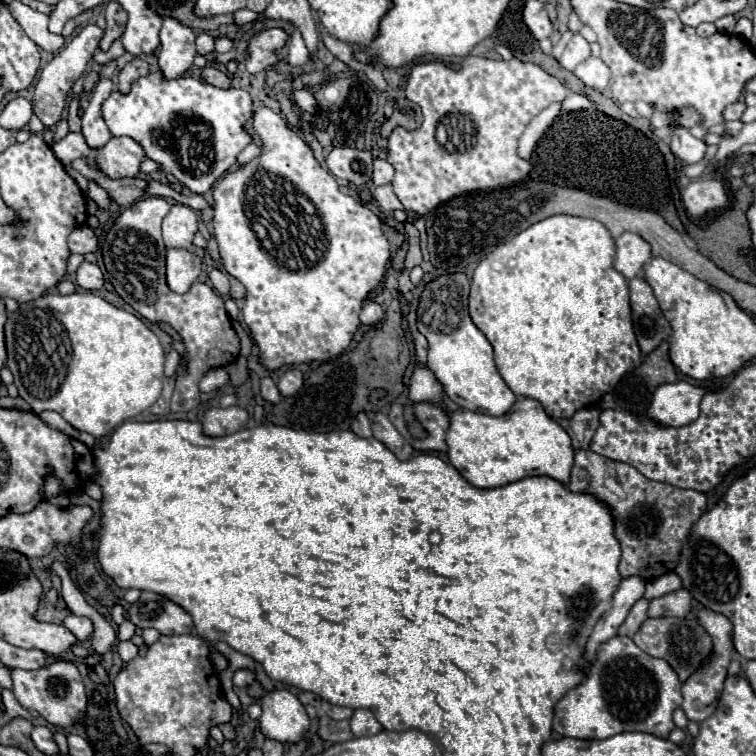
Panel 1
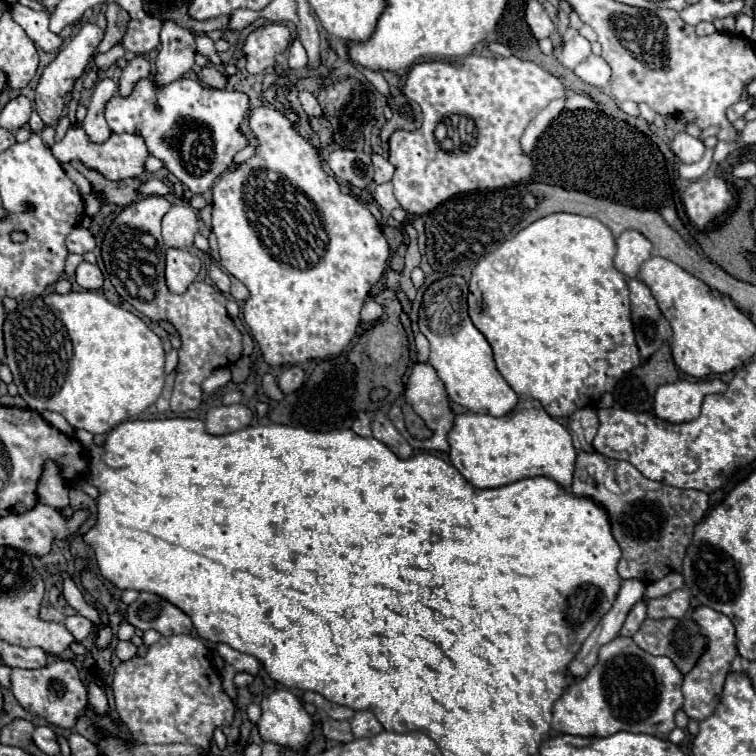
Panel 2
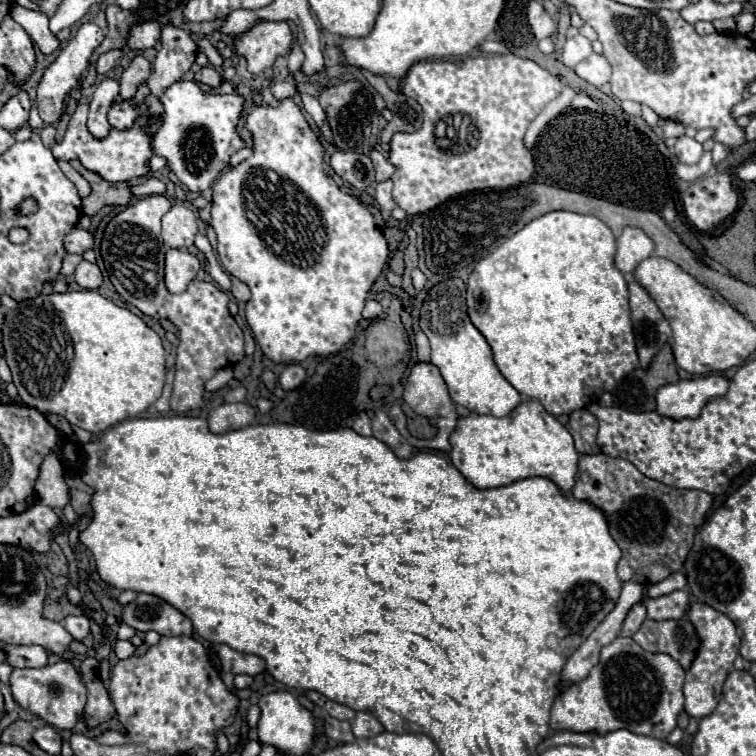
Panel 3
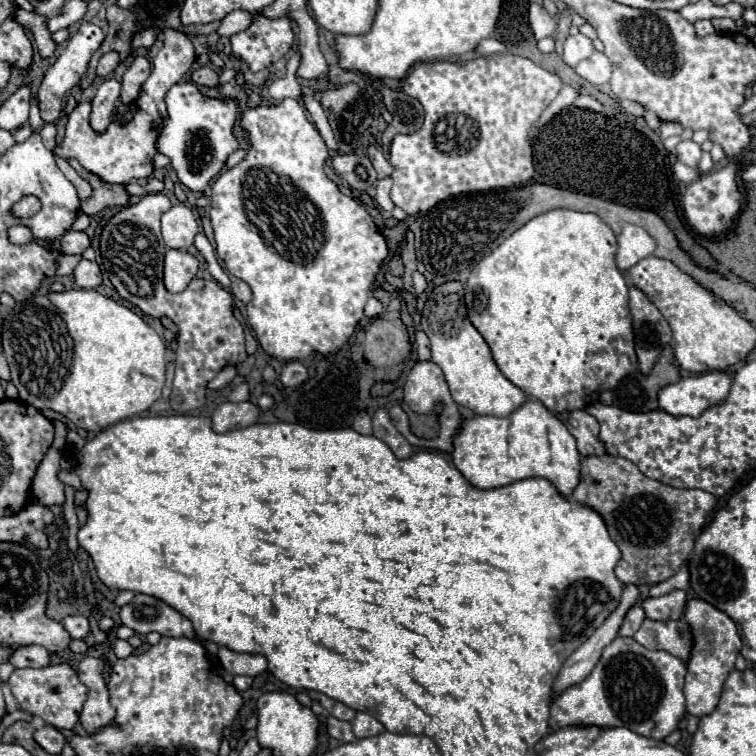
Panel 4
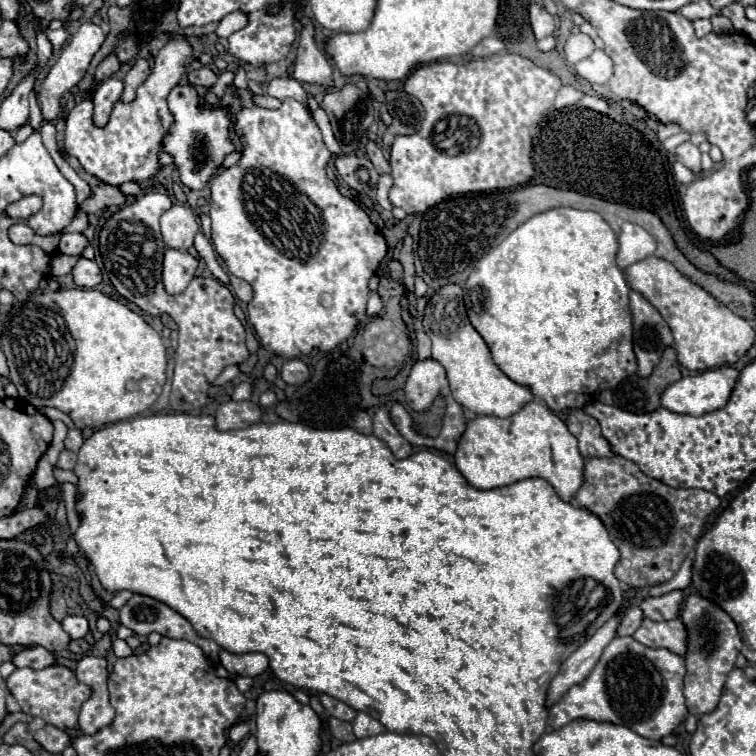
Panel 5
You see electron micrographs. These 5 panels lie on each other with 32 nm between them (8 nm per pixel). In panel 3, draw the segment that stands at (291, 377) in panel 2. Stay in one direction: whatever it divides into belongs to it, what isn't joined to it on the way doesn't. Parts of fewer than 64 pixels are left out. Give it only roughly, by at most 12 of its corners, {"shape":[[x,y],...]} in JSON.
{"shape":[[288,364],[280,374],[280,386],[294,390],[304,382],[306,370]]}

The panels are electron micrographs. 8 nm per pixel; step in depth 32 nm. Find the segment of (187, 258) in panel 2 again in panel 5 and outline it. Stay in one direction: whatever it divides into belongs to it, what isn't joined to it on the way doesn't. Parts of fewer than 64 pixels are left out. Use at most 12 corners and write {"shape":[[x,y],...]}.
{"shape":[[168,248],[162,282],[168,294],[180,294],[194,278],[198,260]]}

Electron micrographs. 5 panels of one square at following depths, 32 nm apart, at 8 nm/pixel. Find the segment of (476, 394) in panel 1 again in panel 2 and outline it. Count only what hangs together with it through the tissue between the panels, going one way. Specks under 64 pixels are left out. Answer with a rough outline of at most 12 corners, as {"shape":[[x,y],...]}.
{"shape":[[462,276],[424,292],[418,326],[450,401],[506,416],[518,394],[472,324]]}

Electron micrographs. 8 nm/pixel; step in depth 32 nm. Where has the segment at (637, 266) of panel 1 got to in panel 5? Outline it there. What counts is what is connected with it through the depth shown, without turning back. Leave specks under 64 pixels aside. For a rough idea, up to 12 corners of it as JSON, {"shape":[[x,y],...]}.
{"shape":[[636,224],[618,234],[616,264],[624,270],[656,250],[654,238]]}

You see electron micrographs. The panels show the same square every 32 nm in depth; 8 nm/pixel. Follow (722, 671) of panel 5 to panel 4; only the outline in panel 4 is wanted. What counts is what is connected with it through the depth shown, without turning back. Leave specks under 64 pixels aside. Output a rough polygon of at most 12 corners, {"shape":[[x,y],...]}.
{"shape":[[688,600],[686,710],[716,708],[742,640],[730,616]]}

